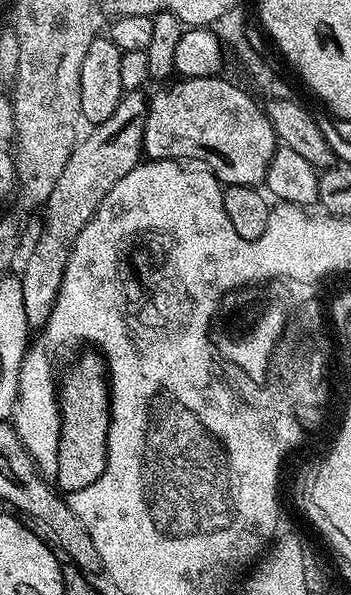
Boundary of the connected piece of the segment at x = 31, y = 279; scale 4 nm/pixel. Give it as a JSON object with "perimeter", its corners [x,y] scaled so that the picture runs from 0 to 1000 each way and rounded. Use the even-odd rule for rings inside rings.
{"perimeter":[[[399,151],[356,155],[353,163],[336,171],[336,185],[325,185],[325,192],[313,192],[313,198],[302,198],[302,205],[271,210],[259,217],[262,224],[254,225],[251,235],[231,234],[219,240],[177,292],[160,303],[154,319],[137,328],[131,338],[137,358],[125,363],[125,392],[94,413],[91,425],[83,427],[80,439],[68,444],[68,457],[63,455],[57,464],[63,508],[74,508],[74,534],[83,553],[114,555],[134,546],[148,516],[160,513],[160,503],[171,492],[188,447],[199,440],[199,427],[217,415],[222,393],[234,393],[234,387],[256,373],[256,366],[268,366],[268,360],[291,336],[302,333],[302,326],[313,326],[313,319],[325,319],[325,313],[336,313],[336,306],[348,306],[348,299],[359,299],[359,292],[370,292],[370,286],[382,286],[405,274],[425,170],[425,163],[407,161],[410,158]]]}

